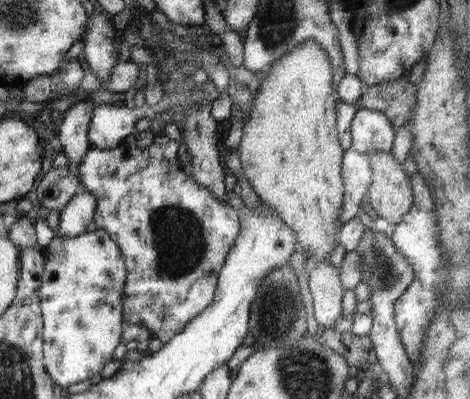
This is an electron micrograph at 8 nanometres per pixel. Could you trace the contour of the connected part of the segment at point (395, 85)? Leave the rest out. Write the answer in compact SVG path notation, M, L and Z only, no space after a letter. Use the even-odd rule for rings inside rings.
M397 79L384 87L372 85L362 97L360 108L384 113L384 116L398 128L406 125L414 105L416 105L415 84L408 79Z

